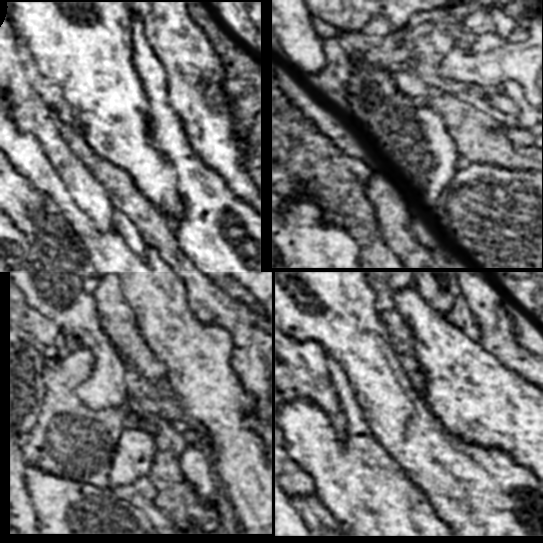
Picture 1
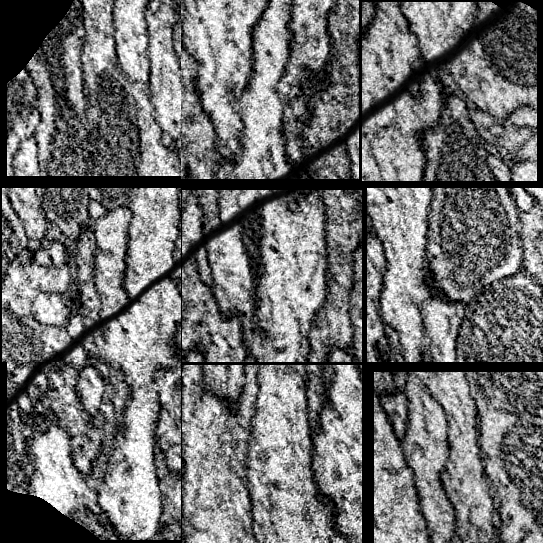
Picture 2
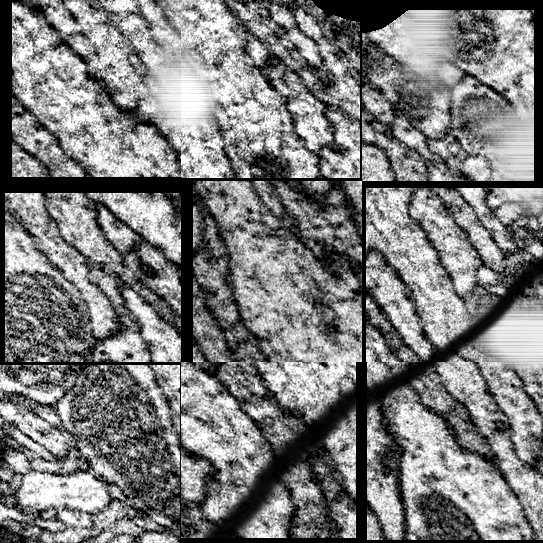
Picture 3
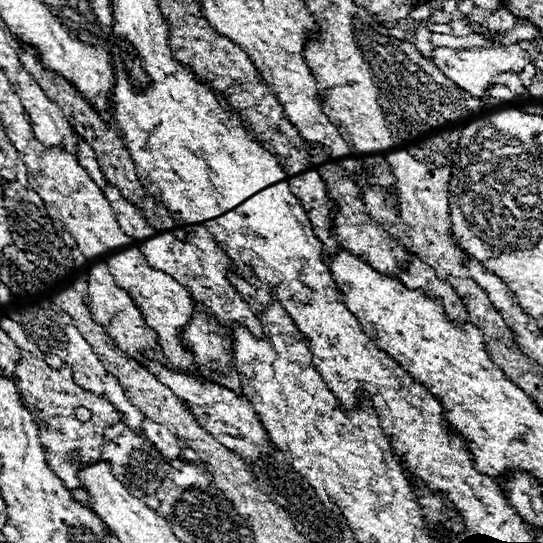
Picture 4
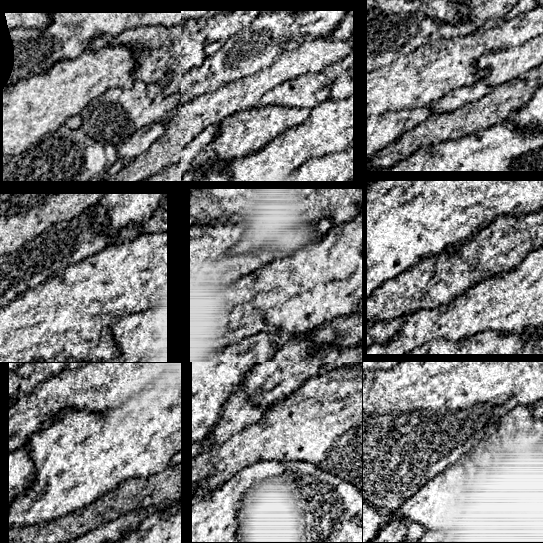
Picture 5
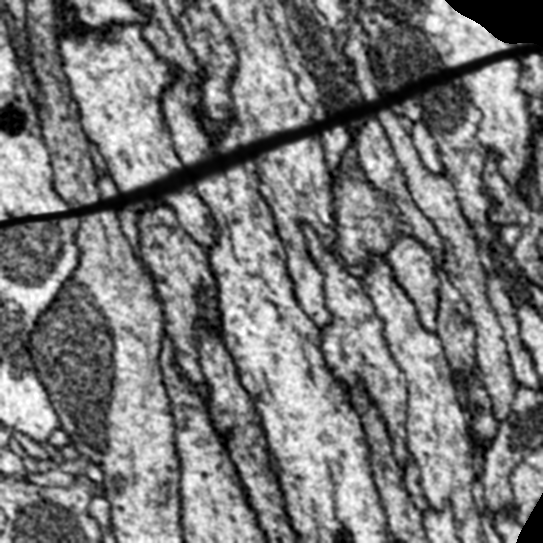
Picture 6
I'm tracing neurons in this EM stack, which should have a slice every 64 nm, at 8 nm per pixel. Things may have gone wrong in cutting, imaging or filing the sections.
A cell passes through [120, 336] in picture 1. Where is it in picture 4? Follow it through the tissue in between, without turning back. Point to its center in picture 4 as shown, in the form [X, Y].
[117, 312]

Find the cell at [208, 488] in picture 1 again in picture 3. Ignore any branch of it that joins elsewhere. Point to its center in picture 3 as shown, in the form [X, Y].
[381, 109]

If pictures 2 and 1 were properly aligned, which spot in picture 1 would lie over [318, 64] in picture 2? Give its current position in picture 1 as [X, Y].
[200, 57]

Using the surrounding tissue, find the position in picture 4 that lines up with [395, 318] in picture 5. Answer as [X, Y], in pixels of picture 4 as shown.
[302, 144]

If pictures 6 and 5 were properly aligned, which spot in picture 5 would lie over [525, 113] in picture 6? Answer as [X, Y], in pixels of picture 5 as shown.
[103, 43]

